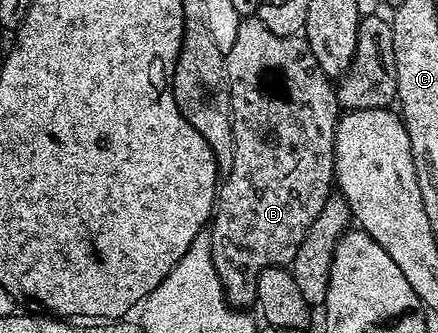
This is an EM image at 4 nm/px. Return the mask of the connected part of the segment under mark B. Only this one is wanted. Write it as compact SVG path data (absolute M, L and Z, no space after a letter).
M246 16L240 21L234 46L231 46L226 57L225 70L229 80L230 106L232 107L234 162L228 174L218 184L216 207L210 221L210 235L214 270L218 270L218 278L222 282L228 303L233 309L248 310L256 303L256 283L262 270L291 265L294 254L298 254L298 246L302 246L302 238L306 238L306 230L310 222L314 222L314 218L322 214L322 206L326 206L328 197L333 195L336 174L336 124L340 121L342 109L336 100L333 81L322 70L318 58L314 58L303 35L279 36L266 30L266 26L262 26L262 22L255 16Z

